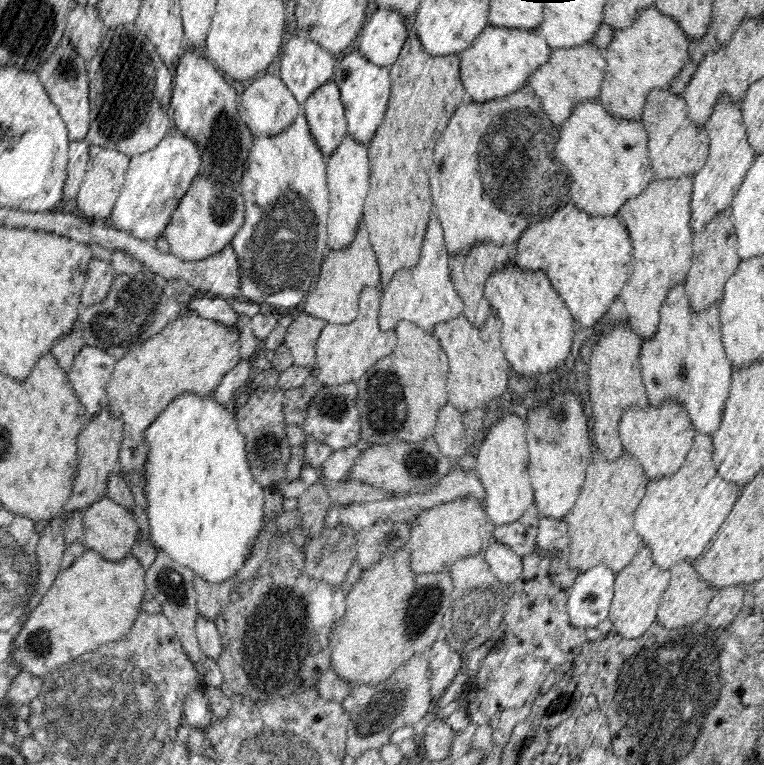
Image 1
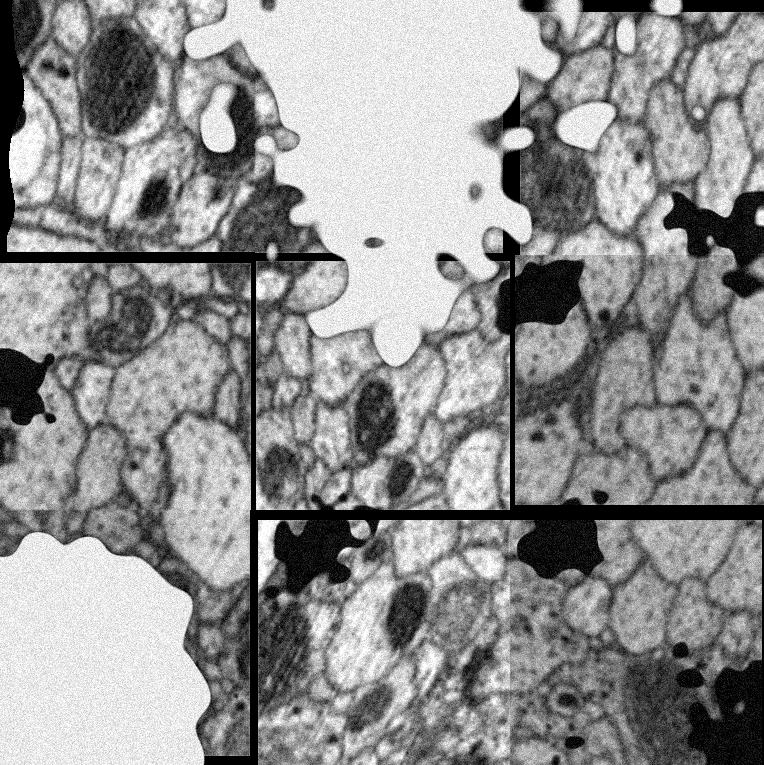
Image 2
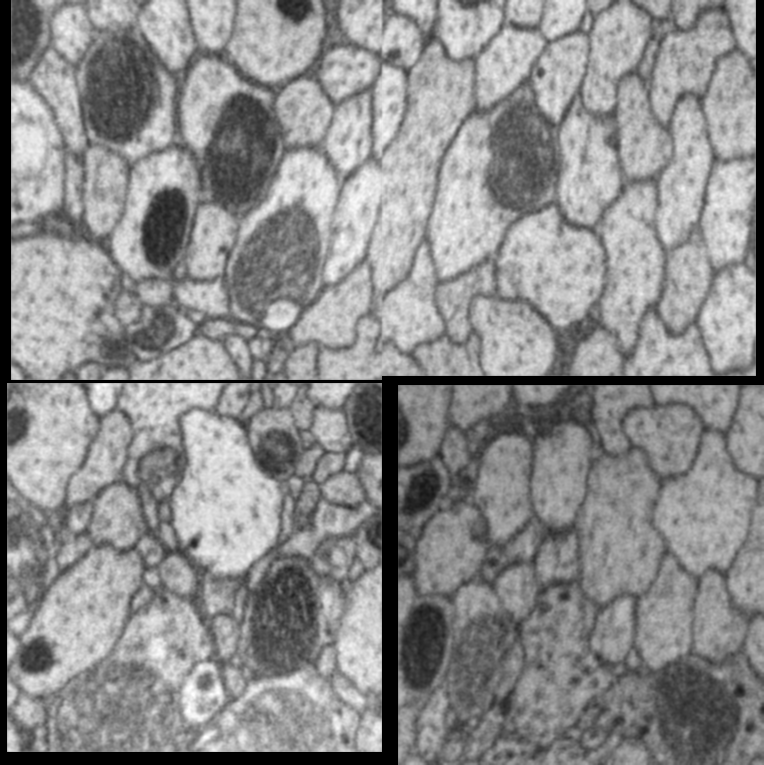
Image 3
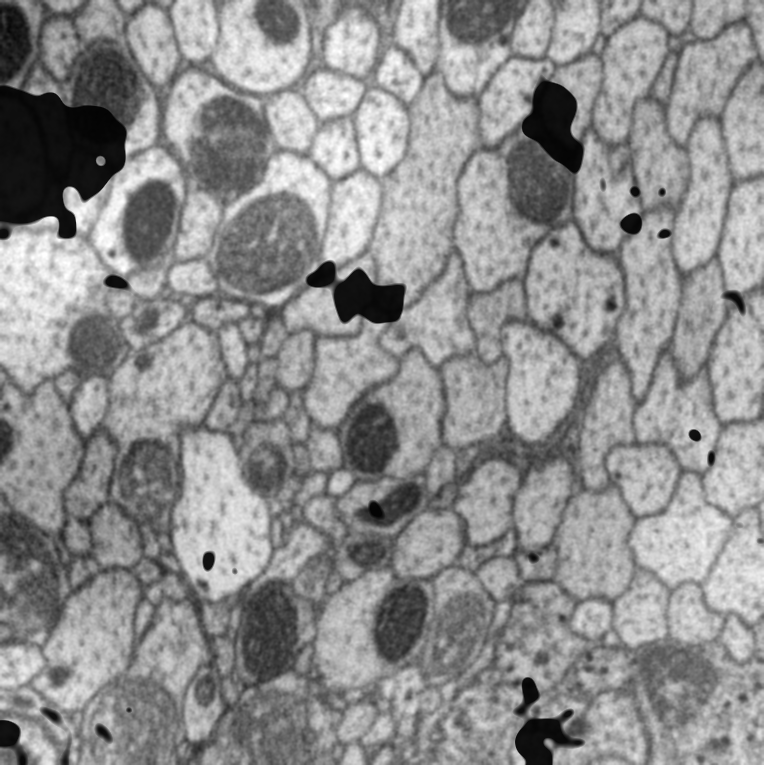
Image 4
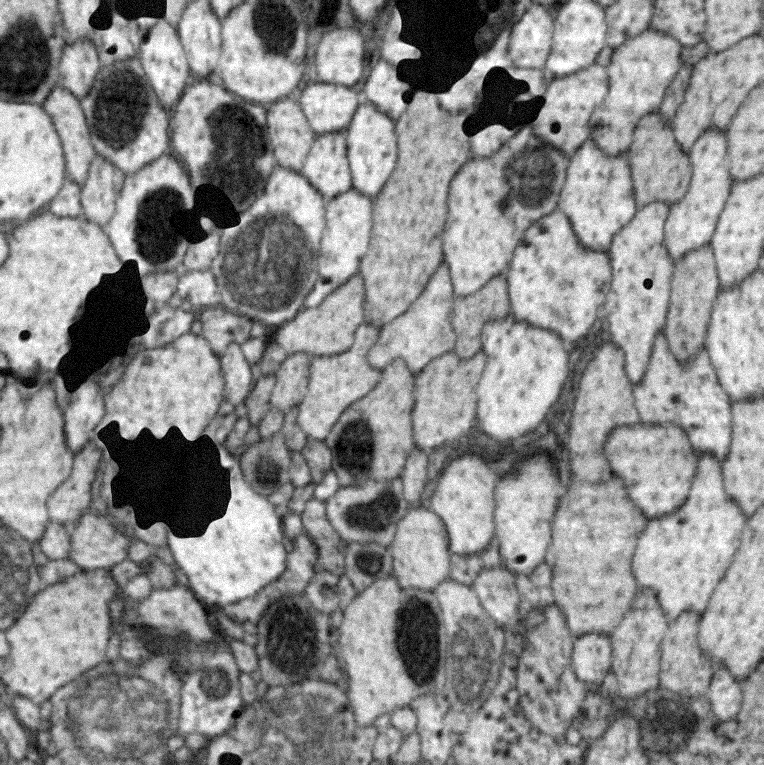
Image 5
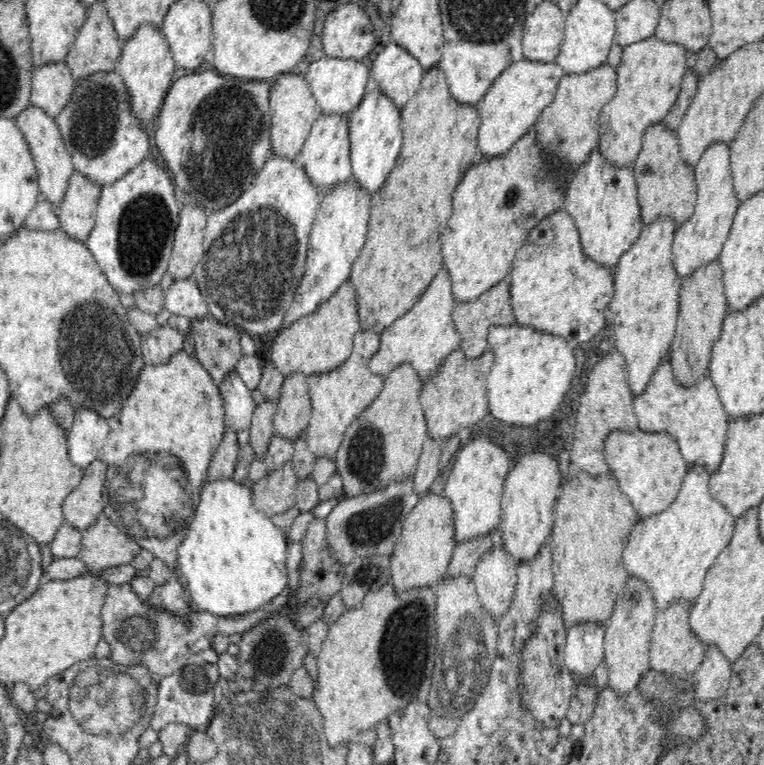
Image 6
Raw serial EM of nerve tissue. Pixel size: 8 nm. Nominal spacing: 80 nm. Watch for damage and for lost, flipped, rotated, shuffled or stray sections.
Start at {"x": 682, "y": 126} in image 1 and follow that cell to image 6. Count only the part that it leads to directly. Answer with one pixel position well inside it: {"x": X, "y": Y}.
{"x": 666, "y": 187}

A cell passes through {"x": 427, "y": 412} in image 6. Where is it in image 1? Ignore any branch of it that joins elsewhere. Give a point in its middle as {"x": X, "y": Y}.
{"x": 479, "y": 366}

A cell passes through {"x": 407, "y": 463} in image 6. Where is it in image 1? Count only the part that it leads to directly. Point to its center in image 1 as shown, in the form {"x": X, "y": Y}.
{"x": 397, "y": 398}

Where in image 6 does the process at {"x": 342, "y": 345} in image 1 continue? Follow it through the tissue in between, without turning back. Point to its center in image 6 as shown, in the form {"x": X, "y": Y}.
{"x": 338, "y": 399}

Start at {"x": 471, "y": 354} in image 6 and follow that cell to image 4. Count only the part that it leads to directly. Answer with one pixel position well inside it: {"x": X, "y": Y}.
{"x": 486, "y": 315}

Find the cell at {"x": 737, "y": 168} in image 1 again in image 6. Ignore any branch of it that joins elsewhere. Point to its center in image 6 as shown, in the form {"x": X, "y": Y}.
{"x": 697, "y": 243}

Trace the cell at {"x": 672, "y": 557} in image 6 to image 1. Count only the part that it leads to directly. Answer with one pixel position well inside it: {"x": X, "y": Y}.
{"x": 679, "y": 516}

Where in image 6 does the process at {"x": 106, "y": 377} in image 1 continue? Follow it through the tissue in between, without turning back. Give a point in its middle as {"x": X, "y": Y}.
{"x": 87, "y": 437}

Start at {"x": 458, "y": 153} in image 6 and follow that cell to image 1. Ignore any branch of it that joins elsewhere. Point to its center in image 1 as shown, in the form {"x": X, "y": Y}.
{"x": 396, "y": 213}

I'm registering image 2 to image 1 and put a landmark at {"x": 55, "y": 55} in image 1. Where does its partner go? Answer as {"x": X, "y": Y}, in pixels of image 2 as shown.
{"x": 42, "y": 37}

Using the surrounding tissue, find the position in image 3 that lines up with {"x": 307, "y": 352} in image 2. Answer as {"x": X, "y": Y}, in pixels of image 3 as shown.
{"x": 312, "y": 366}

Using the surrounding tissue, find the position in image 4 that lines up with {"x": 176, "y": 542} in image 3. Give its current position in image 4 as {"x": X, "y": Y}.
{"x": 173, "y": 559}

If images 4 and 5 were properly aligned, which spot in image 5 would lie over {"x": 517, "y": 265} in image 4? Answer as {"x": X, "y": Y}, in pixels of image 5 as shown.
{"x": 504, "y": 254}

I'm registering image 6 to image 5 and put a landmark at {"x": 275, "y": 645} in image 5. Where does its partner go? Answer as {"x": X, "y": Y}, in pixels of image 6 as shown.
{"x": 253, "y": 651}

